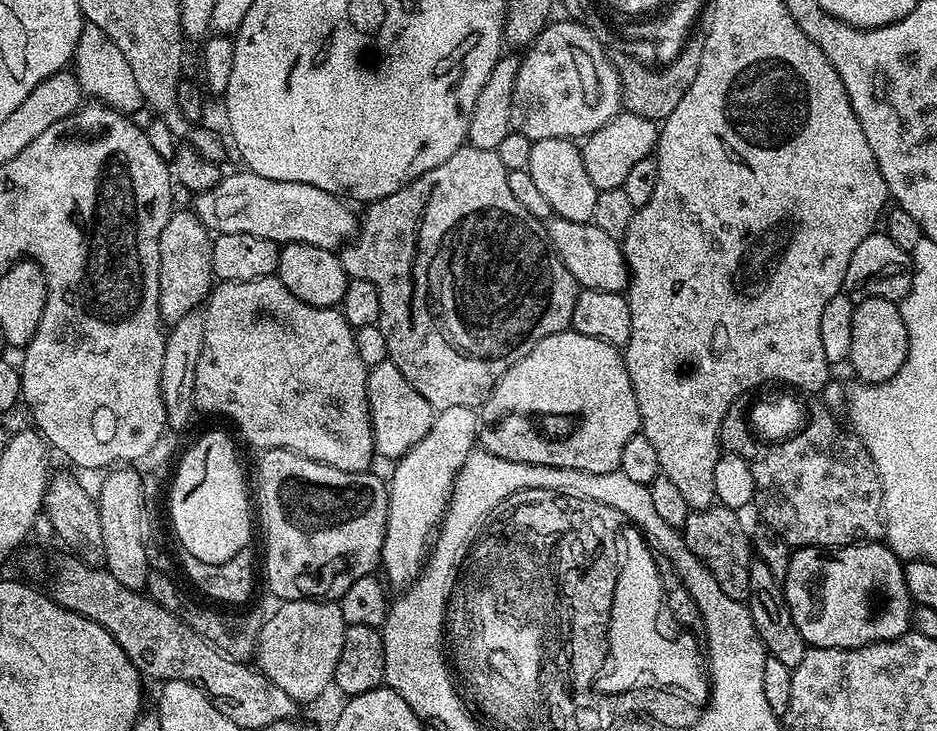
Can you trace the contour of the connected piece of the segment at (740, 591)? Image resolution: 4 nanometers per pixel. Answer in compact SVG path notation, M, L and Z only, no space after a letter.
M713 506L689 511L682 529L686 546L694 550L697 558L714 574L718 586L722 586L730 598L747 601L750 590L750 566L754 559L754 549L749 533L744 533L744 524L739 520L737 509Z

